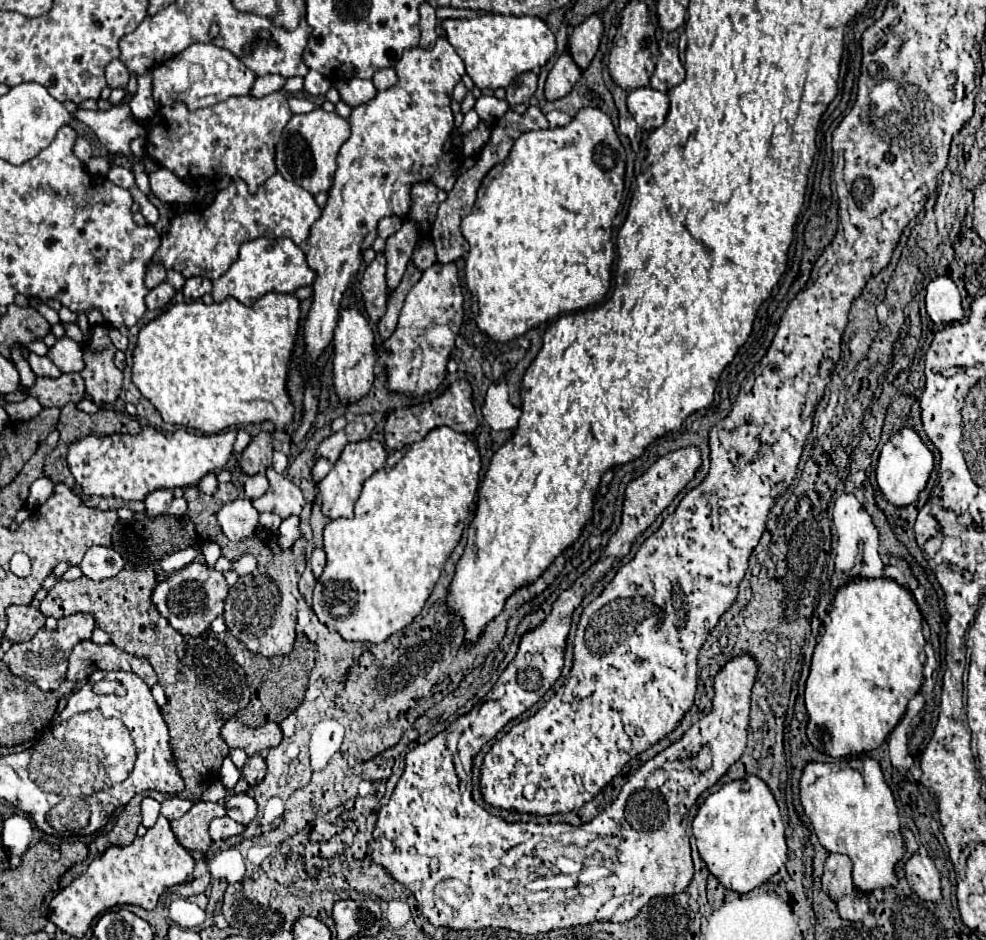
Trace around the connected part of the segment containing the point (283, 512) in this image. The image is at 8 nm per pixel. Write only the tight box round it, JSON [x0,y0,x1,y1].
[258,468,304,518]

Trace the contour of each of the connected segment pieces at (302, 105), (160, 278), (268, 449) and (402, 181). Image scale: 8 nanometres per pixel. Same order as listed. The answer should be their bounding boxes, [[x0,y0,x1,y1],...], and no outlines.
[[290,98,312,114],[146,264,166,290],[240,432,272,476],[304,36,466,364]]

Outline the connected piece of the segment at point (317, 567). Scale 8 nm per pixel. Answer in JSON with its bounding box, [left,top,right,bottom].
[310,548,326,578]

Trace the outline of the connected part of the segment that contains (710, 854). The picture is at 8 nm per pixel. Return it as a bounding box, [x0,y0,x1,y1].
[692,776,786,894]

